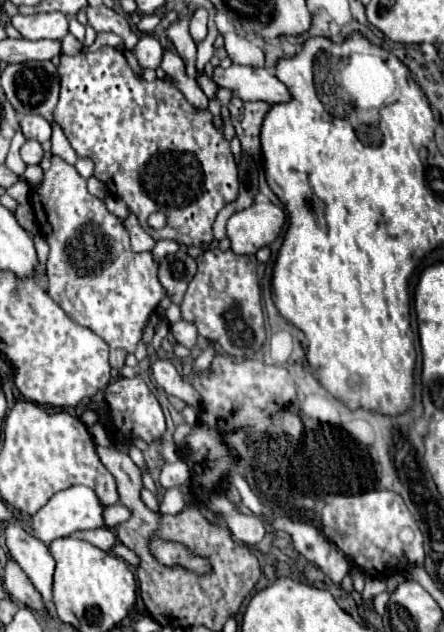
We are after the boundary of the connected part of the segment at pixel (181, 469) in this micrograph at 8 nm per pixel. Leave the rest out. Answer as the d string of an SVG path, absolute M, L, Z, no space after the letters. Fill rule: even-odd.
M178 460L176 464L166 464L166 476L160 476L160 486L172 488L190 480L192 480L192 472L188 464L184 460Z

